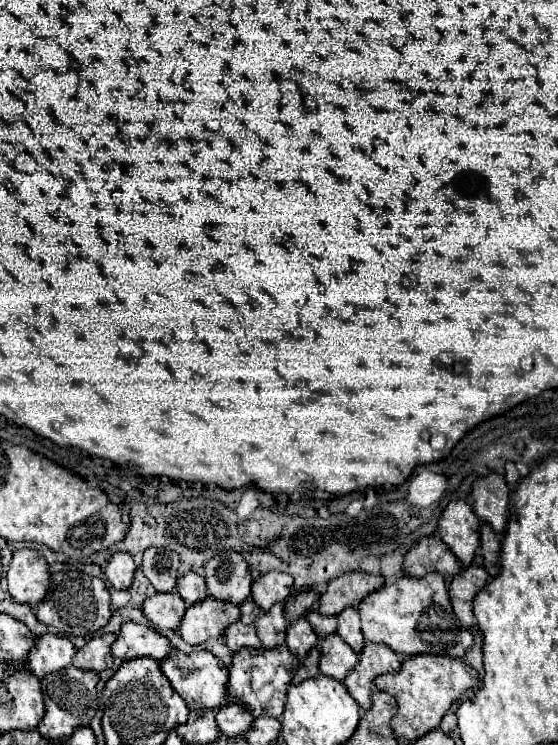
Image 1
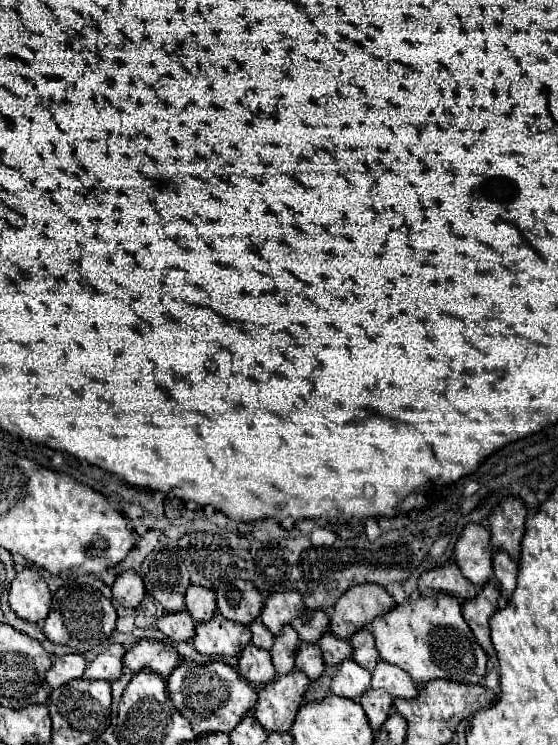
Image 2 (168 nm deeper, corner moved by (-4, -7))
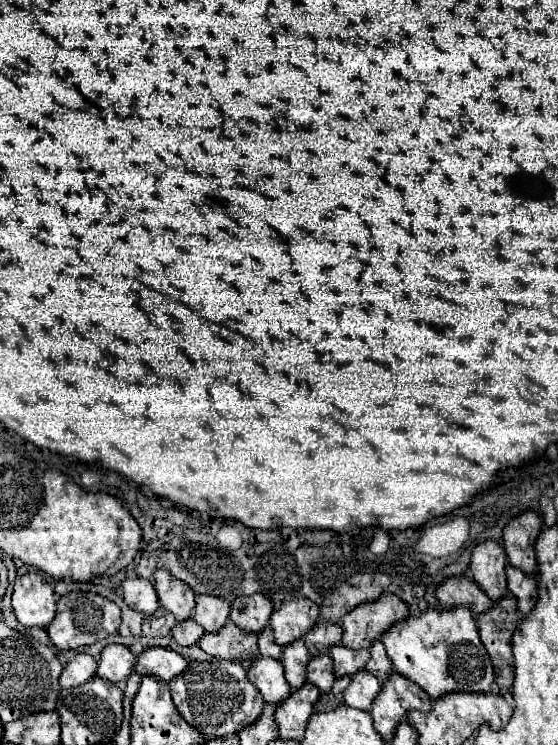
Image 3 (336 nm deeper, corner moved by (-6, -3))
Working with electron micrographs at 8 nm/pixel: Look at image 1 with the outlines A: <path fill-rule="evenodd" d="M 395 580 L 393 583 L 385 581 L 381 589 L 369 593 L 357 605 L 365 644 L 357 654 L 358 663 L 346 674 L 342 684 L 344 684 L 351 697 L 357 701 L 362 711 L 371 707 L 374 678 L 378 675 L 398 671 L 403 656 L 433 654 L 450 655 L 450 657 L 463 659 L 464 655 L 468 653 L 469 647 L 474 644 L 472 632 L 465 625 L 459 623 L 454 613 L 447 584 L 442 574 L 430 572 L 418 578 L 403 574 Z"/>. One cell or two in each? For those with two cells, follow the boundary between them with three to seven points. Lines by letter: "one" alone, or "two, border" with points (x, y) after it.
A: two, border (365, 642), (383, 642), (391, 650), (402, 656)

